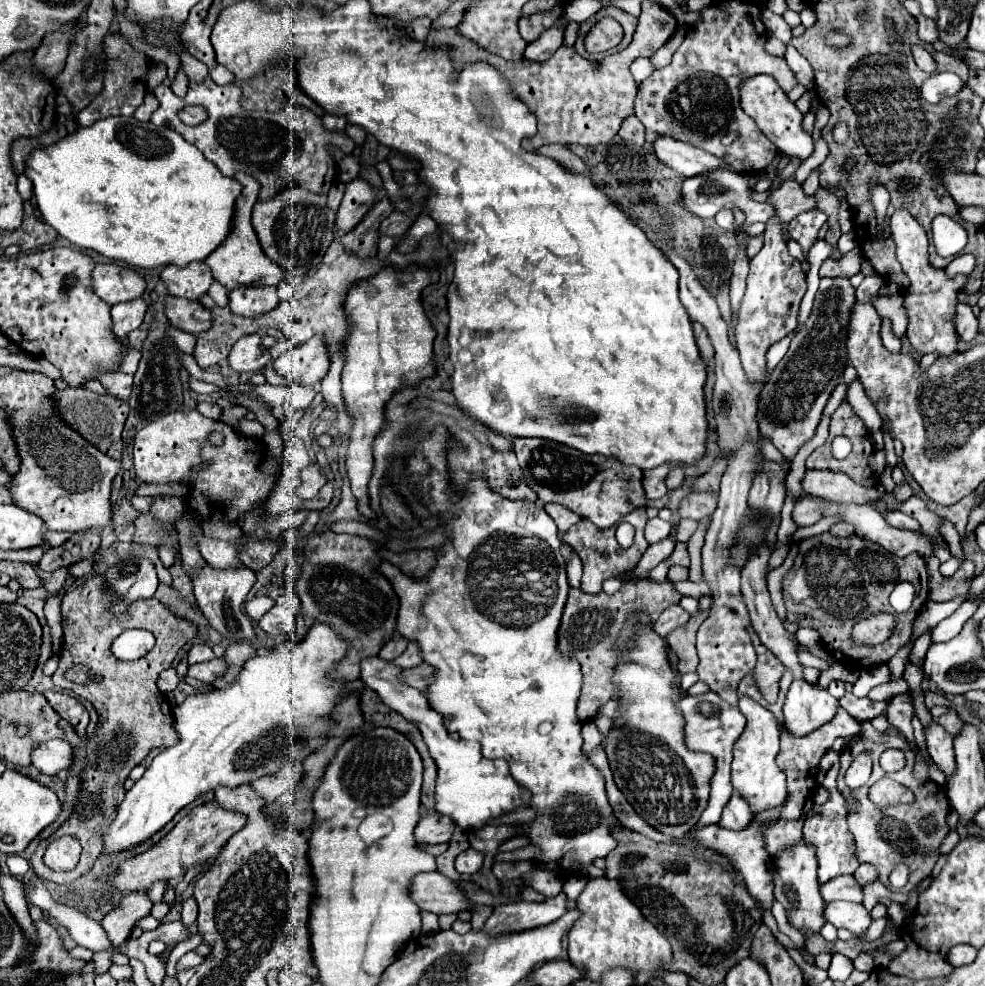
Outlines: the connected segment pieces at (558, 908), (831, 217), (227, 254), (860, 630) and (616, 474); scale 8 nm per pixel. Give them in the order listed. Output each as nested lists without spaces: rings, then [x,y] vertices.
[[[564,892],[558,896],[546,898],[544,902],[514,902],[496,906],[494,914],[486,920],[484,928],[488,932],[516,932],[520,928],[536,928],[540,924],[548,924],[552,920],[558,920],[568,908],[568,898]]]
[[[820,188],[816,194],[816,208],[822,210],[828,216],[828,226],[830,226],[830,234],[834,234],[836,238],[842,234],[840,226],[838,226],[838,210],[840,210],[840,202],[834,194],[830,194],[826,188]]]
[[[240,174],[240,184],[242,184],[242,192],[236,198],[236,206],[234,206],[234,218],[232,218],[232,230],[226,236],[226,240],[204,260],[204,264],[212,270],[214,280],[218,280],[226,290],[234,290],[240,286],[258,286],[262,282],[262,278],[268,276],[268,284],[270,286],[278,286],[284,276],[280,266],[276,266],[272,260],[266,258],[266,254],[262,252],[256,232],[250,224],[250,214],[252,214],[252,206],[258,198],[258,182],[248,176],[248,174]]]
[[[876,612],[860,622],[854,624],[852,628],[852,642],[854,644],[864,644],[873,646],[878,641],[885,641],[894,628],[894,618],[888,612]]]
[[[512,438],[512,444],[522,466],[526,484],[538,494],[544,504],[562,504],[578,516],[594,522],[600,530],[618,524],[622,516],[626,516],[632,508],[648,504],[648,496],[642,486],[642,470],[636,466],[620,464],[616,458],[590,456],[552,440]]]

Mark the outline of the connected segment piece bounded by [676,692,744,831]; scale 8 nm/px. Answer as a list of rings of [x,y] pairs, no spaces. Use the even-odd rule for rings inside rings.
[[[714,692],[702,694],[702,696],[690,696],[684,694],[680,700],[676,700],[676,708],[682,712],[686,726],[684,726],[684,744],[688,750],[692,752],[708,752],[716,758],[716,771],[710,781],[710,800],[706,810],[702,812],[695,830],[698,831],[708,824],[714,824],[716,820],[720,820],[720,812],[728,800],[728,796],[732,794],[732,784],[730,779],[731,763],[732,763],[732,744],[736,742],[736,736],[740,736],[740,732],[744,730],[744,716],[740,714],[738,708],[732,708],[728,704],[724,704]]]

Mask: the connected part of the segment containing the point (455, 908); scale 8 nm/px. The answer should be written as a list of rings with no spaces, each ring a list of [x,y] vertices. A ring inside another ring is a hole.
[[[420,872],[410,880],[408,896],[420,910],[434,914],[456,914],[460,910],[470,910],[454,880],[440,876],[440,872]]]

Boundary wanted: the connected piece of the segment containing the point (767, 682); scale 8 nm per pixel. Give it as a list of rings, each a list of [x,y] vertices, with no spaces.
[[[752,630],[752,642],[756,644],[756,654],[758,654],[758,664],[754,668],[756,684],[760,684],[766,702],[772,704],[776,702],[778,696],[778,682],[784,672],[784,666],[780,664],[780,660],[776,660],[776,656],[772,656],[772,652],[768,652],[768,648],[764,648],[764,644],[760,644],[754,630]]]

